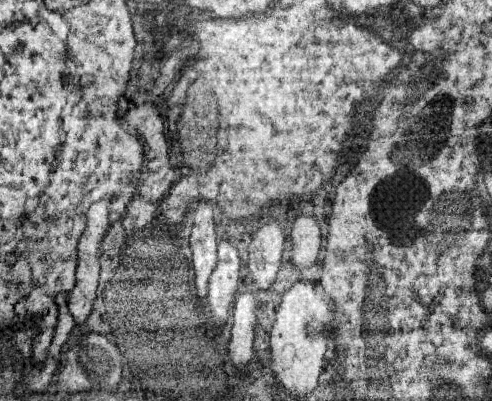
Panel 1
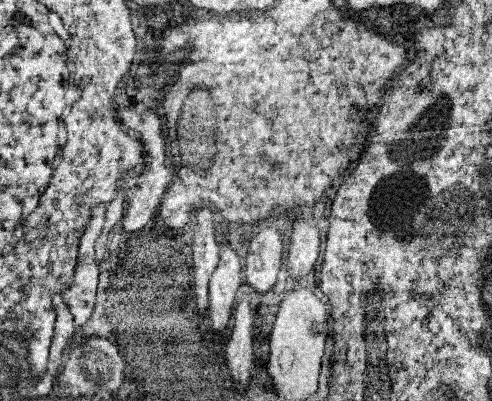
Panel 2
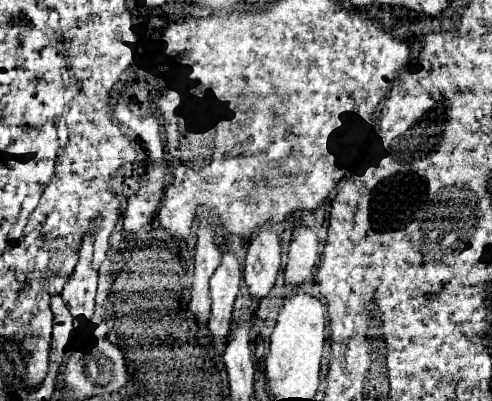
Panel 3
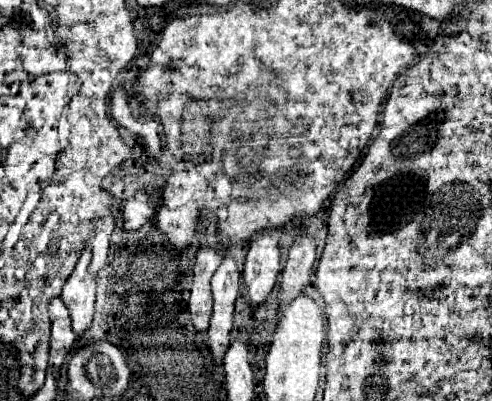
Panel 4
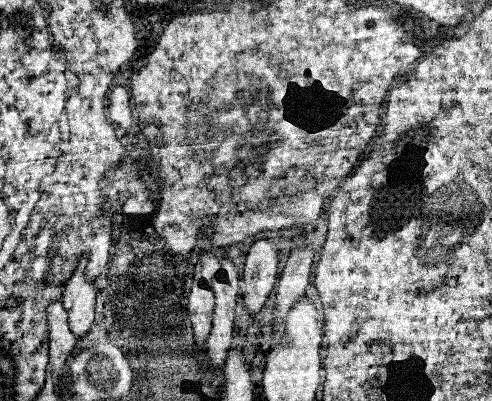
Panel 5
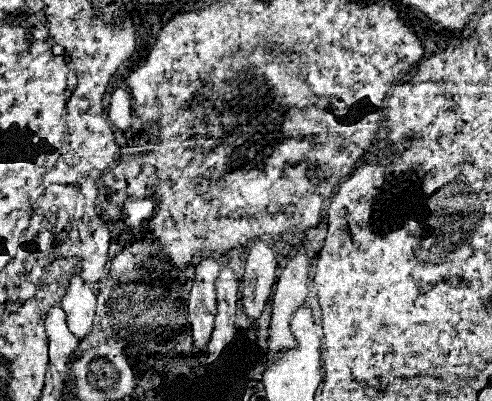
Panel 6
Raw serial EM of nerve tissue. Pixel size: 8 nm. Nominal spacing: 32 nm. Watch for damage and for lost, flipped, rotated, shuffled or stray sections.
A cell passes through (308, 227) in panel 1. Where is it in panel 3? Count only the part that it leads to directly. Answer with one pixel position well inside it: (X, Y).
(303, 253)

